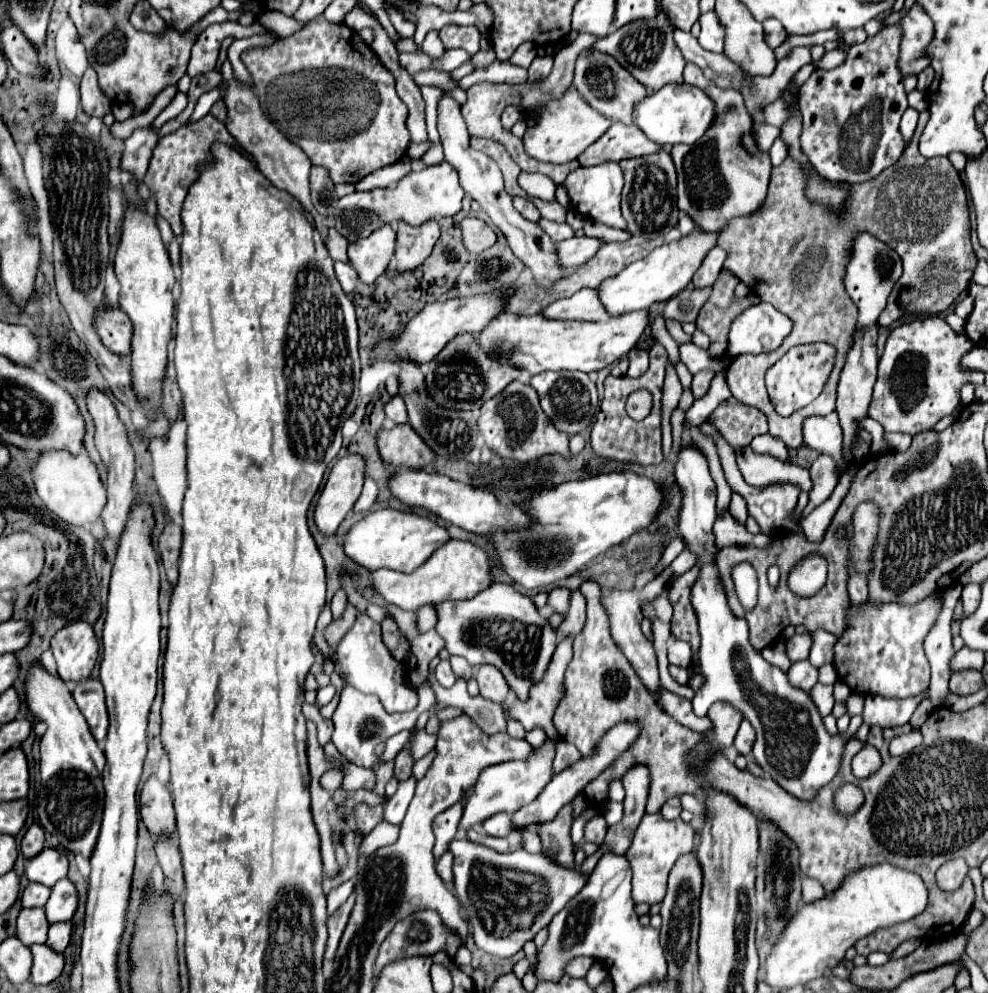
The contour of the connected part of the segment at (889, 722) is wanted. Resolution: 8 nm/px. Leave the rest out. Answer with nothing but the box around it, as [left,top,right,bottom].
[863,691,927,727]

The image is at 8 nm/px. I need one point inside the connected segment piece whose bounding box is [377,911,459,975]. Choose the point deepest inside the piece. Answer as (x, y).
(422, 934)

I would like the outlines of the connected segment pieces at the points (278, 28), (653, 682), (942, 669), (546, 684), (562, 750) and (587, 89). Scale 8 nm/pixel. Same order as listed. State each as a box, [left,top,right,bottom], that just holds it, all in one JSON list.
[[257,11,307,38],[605,549,696,693],[925,583,963,707],[507,641,573,741],[553,741,581,773],[573,53,647,125]]

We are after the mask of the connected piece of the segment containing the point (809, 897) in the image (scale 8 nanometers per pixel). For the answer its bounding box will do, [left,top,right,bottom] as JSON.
[803,881,825,903]

